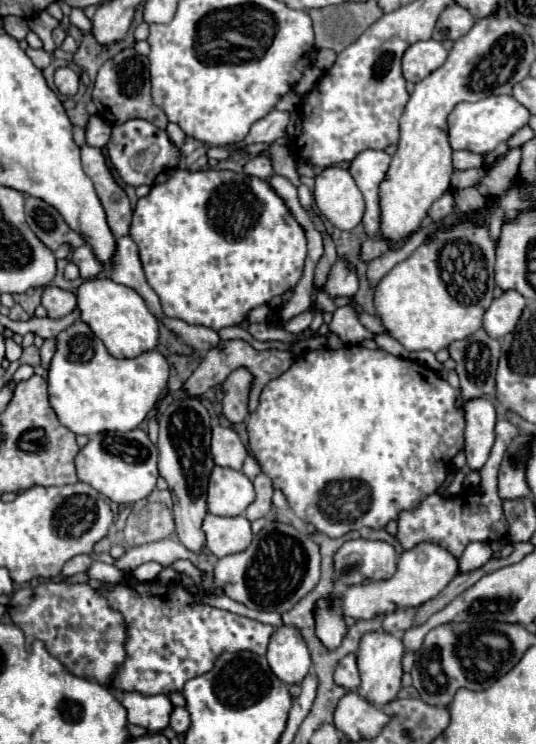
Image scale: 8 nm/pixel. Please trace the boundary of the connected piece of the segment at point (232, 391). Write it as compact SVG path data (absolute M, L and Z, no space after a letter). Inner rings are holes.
M240 368L234 370L226 382L224 382L224 416L230 422L242 422L248 414L248 390L250 390L250 382L252 382L252 374L248 374L248 370Z

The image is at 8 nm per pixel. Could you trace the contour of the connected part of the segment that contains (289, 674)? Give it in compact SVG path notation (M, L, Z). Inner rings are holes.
M278 626L274 630L266 658L272 672L288 686L300 684L312 664L304 638L292 626Z

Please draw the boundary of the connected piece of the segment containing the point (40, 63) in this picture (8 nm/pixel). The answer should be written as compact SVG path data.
M28 48L26 50L26 54L28 54L28 58L32 60L32 64L36 66L36 68L46 68L50 62L52 62L52 58L50 58L50 54L46 52L46 50L34 50L34 48Z

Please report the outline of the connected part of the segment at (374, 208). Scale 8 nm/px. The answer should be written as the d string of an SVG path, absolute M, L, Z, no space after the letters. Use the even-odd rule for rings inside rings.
M364 150L350 162L350 174L366 200L364 226L372 238L380 236L380 208L378 208L378 184L382 182L390 164L390 156L378 150Z

